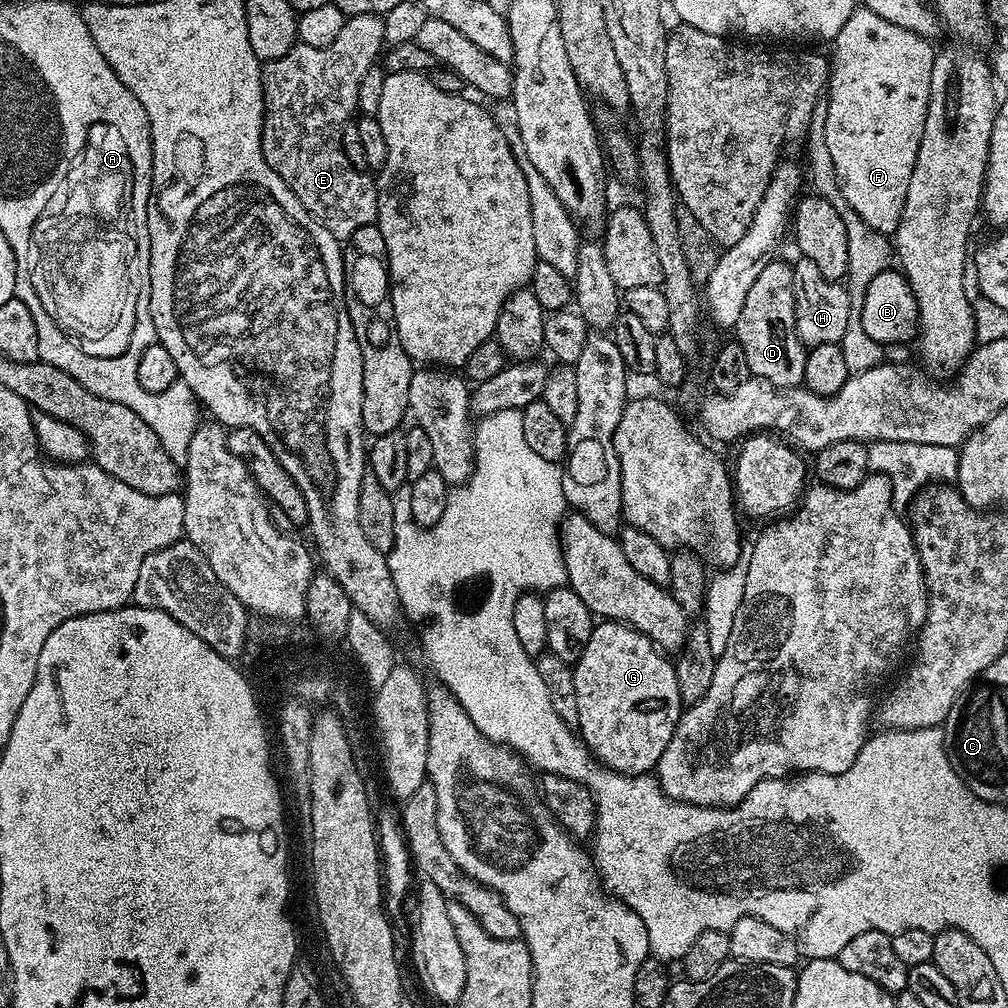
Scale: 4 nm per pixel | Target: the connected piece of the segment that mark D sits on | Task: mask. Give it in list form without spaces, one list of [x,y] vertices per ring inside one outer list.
[[[774,258],[762,269],[743,303],[734,327],[734,340],[742,346],[752,376],[775,388],[795,388],[803,385],[808,353],[796,333],[796,303],[794,274],[789,261]]]

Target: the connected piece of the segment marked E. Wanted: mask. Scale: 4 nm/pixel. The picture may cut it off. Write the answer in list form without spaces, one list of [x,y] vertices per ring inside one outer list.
[[[358,14],[345,19],[344,34],[330,42],[330,46],[319,48],[297,42],[286,54],[282,54],[282,58],[267,61],[260,69],[264,95],[262,154],[274,174],[278,174],[278,178],[294,190],[298,202],[302,202],[310,215],[322,222],[322,226],[326,226],[326,230],[330,230],[330,234],[341,242],[348,240],[354,230],[375,224],[378,214],[376,181],[367,171],[354,167],[350,158],[346,158],[342,134],[344,127],[353,119],[352,111],[360,100],[360,83],[371,70],[372,63],[375,60],[377,63],[384,47],[383,15]]]

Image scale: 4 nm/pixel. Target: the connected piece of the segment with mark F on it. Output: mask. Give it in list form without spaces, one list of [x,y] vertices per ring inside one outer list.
[[[858,6],[852,12],[850,18],[846,20],[846,25],[842,26],[842,30],[832,41],[832,47],[834,47],[834,52],[832,56],[830,55],[831,66],[826,88],[828,113],[826,114],[825,128],[826,144],[830,146],[831,161],[834,162],[838,186],[841,187],[842,194],[845,195],[846,201],[853,208],[854,213],[862,218],[862,222],[866,226],[872,227],[874,231],[892,234],[895,233],[898,222],[902,218],[902,206],[906,206],[906,190],[910,187],[910,174],[914,174],[914,162],[918,158],[918,146],[922,146],[922,130],[926,126],[926,110],[930,98],[930,74],[933,70],[933,58],[936,50],[931,41],[924,40],[920,35],[914,34],[913,31],[905,30],[892,22],[887,22],[863,6]]]

